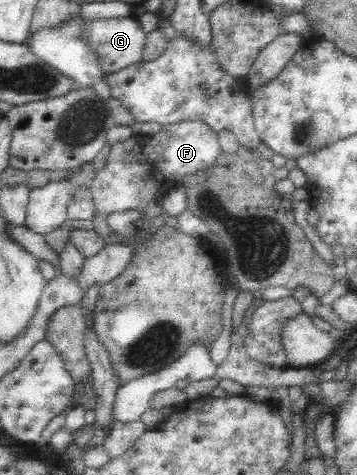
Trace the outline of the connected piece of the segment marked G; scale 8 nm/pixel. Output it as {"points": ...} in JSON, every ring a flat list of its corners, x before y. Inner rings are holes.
{"points":[[134,16,89,20,85,41,97,51,103,69,111,73,143,61,147,33]]}

